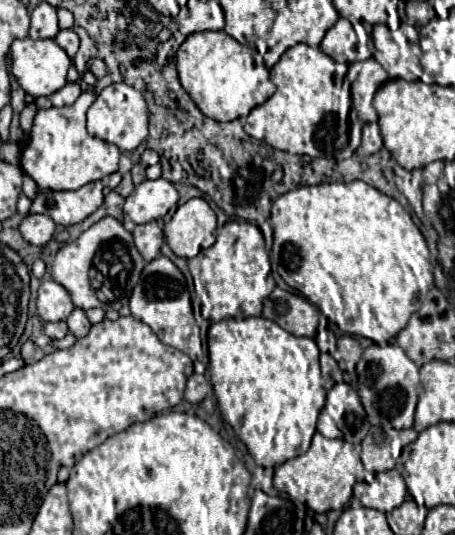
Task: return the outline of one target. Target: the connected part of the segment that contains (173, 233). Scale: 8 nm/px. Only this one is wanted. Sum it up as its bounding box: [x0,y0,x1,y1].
[164,198,216,258]

